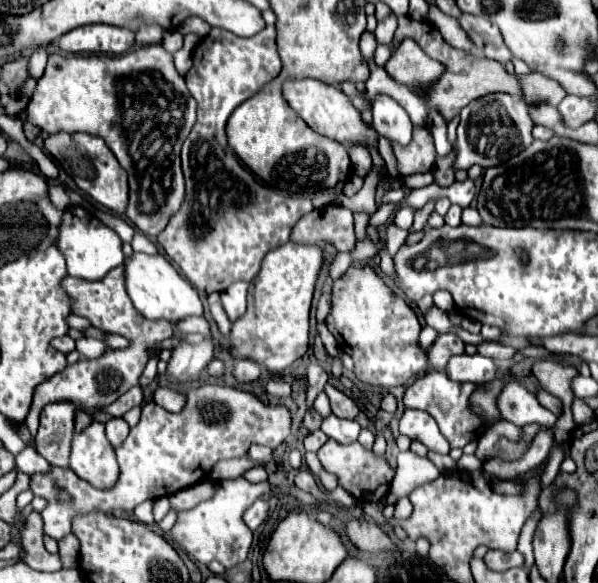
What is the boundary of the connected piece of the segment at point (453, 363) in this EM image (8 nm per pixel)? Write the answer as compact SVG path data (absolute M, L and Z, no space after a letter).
M481 354L469 356L453 356L449 364L445 366L445 372L455 382L473 382L473 384L485 384L497 376L497 366L491 358L485 358Z

